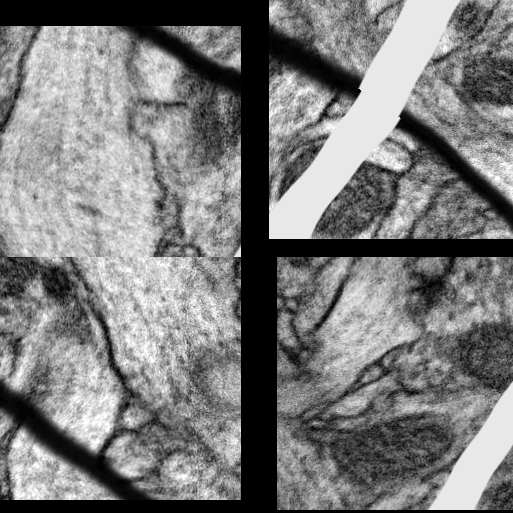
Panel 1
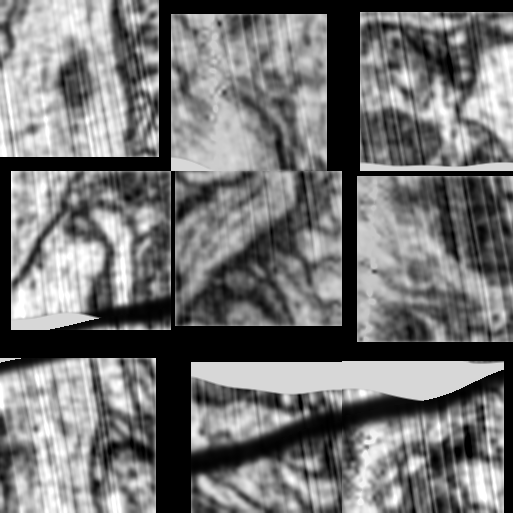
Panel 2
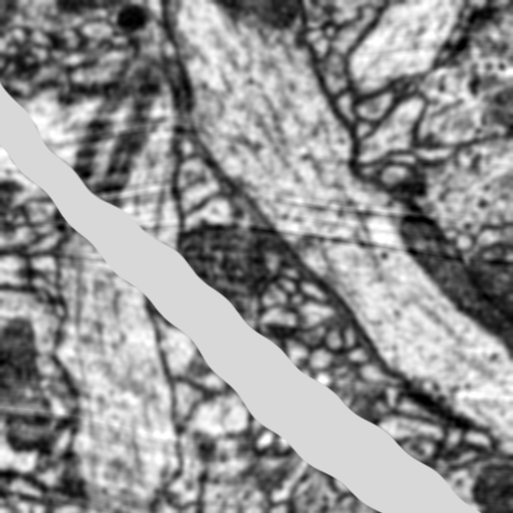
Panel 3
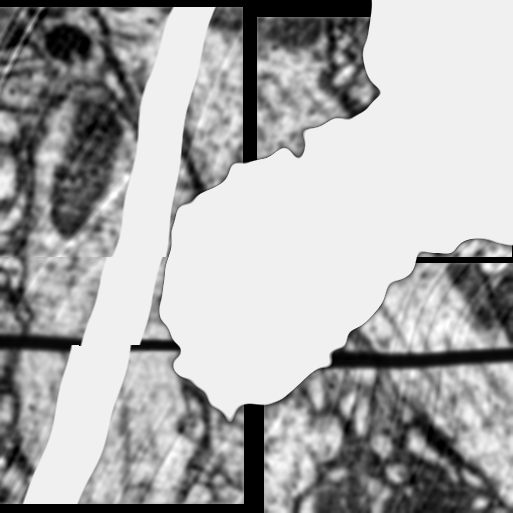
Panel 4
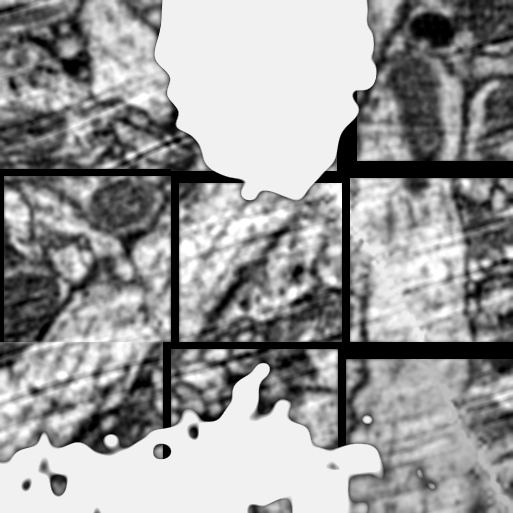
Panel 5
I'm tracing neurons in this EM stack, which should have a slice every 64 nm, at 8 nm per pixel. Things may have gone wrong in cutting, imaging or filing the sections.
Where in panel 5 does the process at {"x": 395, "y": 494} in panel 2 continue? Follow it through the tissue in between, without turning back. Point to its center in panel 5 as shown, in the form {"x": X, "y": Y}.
{"x": 241, "y": 368}

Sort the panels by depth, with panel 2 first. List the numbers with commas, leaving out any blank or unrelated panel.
2, 1, 5, 4, 3

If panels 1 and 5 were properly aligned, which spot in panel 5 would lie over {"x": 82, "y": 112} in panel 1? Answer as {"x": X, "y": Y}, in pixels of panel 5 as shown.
{"x": 410, "y": 427}

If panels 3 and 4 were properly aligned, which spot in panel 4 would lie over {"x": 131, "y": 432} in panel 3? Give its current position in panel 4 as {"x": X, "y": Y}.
{"x": 137, "y": 382}

